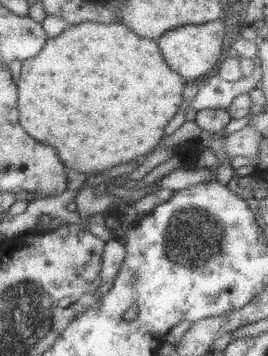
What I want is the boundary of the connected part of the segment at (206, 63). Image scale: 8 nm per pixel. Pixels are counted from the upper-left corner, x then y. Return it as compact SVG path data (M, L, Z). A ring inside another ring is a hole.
M222 18L202 25L175 27L157 40L140 37L120 22L83 21L70 25L60 35L48 38L36 57L22 61L20 78L16 82L19 122L30 137L56 149L67 170L98 173L148 155L165 136L167 129L164 127L182 108L185 84L207 77L222 59L226 31Z

